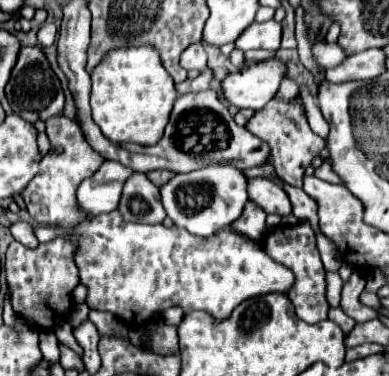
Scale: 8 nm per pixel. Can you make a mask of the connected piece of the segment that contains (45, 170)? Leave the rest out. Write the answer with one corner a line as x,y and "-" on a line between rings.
64,115
50,117
50,121
46,121
46,135
50,139
50,151
48,151
48,155
42,157
40,171
30,181
30,185
22,191
22,197
24,197
28,213
38,223
48,223
48,225
58,225
58,227
72,227
72,225
88,219
84,213
78,211
76,189
78,189
80,181
94,175
104,161
84,141
84,135
80,131
78,123
64,117

